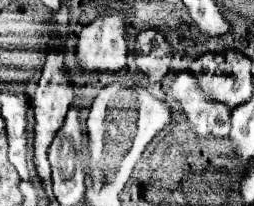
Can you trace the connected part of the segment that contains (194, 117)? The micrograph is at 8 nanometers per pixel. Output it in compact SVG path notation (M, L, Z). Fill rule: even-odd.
M191 71L177 73L171 87L171 97L183 105L187 119L197 135L229 135L231 115L227 107L223 107L223 103L207 103L207 99L203 99L203 91L195 87L195 75L191 75Z

